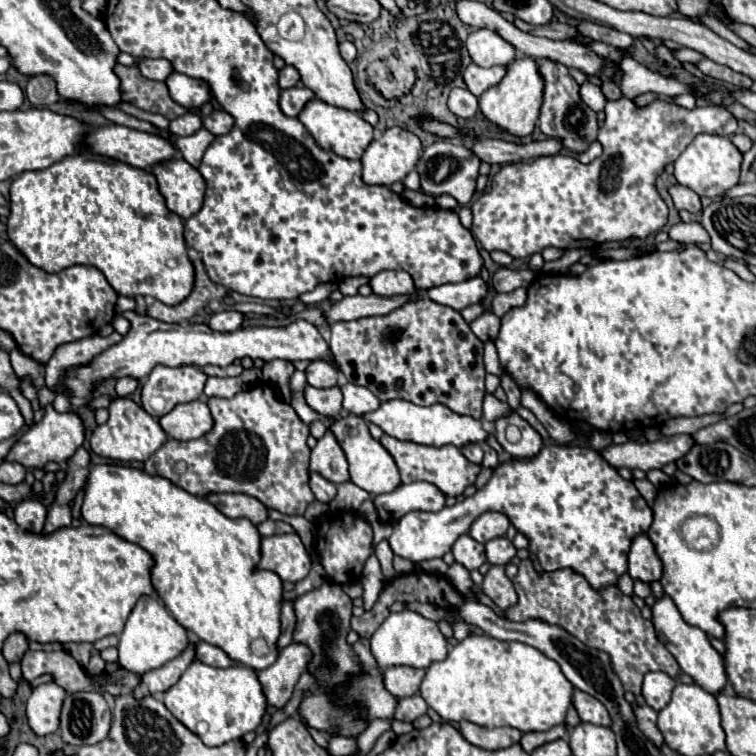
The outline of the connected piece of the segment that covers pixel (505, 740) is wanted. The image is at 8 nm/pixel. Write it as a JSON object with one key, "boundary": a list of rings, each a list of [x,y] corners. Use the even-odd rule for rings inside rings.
{"boundary":[[[463,720],[459,724],[461,734],[475,746],[485,748],[485,750],[499,750],[499,748],[507,748],[515,742],[521,740],[521,732],[509,726],[501,726],[501,728],[481,728],[477,724],[469,724],[467,720]]]}

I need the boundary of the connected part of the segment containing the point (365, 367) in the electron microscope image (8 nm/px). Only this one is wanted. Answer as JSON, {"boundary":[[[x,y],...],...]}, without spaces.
{"boundary":[[[427,296],[405,302],[401,308],[385,316],[369,316],[351,322],[331,324],[329,348],[337,366],[347,382],[369,388],[381,402],[401,398],[419,406],[443,404],[457,414],[481,418],[481,404],[485,398],[485,366],[483,366],[483,342],[471,332],[461,312],[433,304]]]}

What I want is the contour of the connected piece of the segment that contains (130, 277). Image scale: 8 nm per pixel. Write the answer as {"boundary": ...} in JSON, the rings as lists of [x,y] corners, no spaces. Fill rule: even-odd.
{"boundary":[[[75,154],[75,156],[67,156],[61,162],[45,168],[45,170],[29,170],[29,172],[21,172],[13,178],[11,182],[11,214],[9,214],[9,222],[7,222],[7,234],[11,238],[11,242],[27,256],[27,260],[47,272],[61,272],[63,268],[69,268],[73,264],[85,264],[85,266],[95,266],[97,270],[103,272],[103,276],[107,278],[107,282],[113,286],[113,290],[121,296],[153,296],[157,300],[161,300],[163,304],[179,304],[181,300],[185,300],[185,296],[189,296],[189,292],[193,290],[193,280],[195,280],[195,270],[193,264],[187,256],[187,246],[183,240],[183,218],[177,216],[175,212],[171,212],[165,204],[165,198],[161,196],[159,188],[157,188],[157,180],[149,170],[141,170],[141,168],[133,168],[121,160],[113,160],[107,162],[107,156],[99,156],[99,154]]]}

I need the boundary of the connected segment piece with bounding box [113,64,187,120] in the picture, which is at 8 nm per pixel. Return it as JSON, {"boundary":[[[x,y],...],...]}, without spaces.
{"boundary":[[[115,64],[113,70],[121,82],[121,98],[145,112],[161,114],[167,120],[175,120],[183,114],[187,114],[187,108],[173,102],[167,90],[165,82],[155,82],[145,76],[141,76],[139,68]]]}

